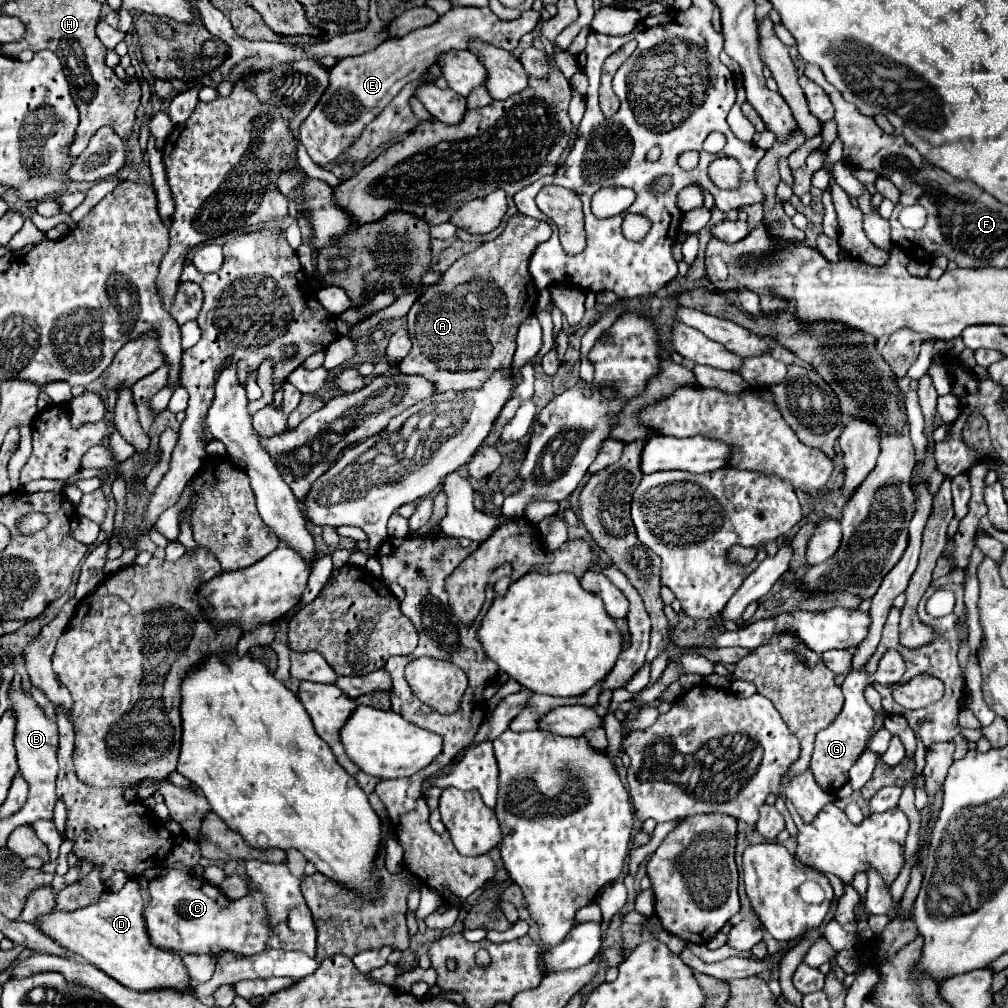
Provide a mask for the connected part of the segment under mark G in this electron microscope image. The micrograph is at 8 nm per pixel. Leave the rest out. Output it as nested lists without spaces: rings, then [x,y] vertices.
[[[864,666],[858,668],[858,672],[848,674],[844,684],[842,684],[842,690],[844,690],[844,696],[846,696],[842,712],[836,716],[836,720],[826,730],[820,730],[816,734],[810,770],[814,772],[816,782],[828,792],[836,792],[838,788],[842,788],[848,782],[850,766],[858,760],[858,756],[866,748],[868,734],[874,726],[874,710],[868,706],[868,702],[864,698],[864,690],[870,684],[874,684],[874,678],[864,670]]]

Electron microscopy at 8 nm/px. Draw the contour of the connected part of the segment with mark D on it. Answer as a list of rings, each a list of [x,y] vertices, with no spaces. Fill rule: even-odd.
[[[128,880],[126,886],[114,894],[114,892],[102,892],[100,900],[74,910],[74,912],[50,912],[38,918],[38,926],[42,928],[44,934],[48,934],[50,938],[54,938],[62,948],[82,956],[88,964],[100,968],[102,972],[106,972],[108,976],[112,976],[114,980],[118,980],[120,984],[124,984],[126,988],[138,990],[138,992],[148,992],[148,990],[162,990],[162,988],[170,988],[170,990],[178,990],[178,992],[190,992],[194,988],[194,982],[180,958],[180,954],[174,952],[166,952],[160,948],[154,948],[148,940],[146,934],[146,926],[142,920],[142,910],[144,910],[144,902],[140,896],[140,888],[136,880]]]

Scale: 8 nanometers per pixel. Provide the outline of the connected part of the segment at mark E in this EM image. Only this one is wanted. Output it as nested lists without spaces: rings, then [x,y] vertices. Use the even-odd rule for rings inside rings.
[[[454,6],[432,26],[418,28],[396,40],[388,40],[362,56],[342,58],[330,70],[328,90],[300,128],[300,142],[306,146],[306,152],[314,164],[326,166],[334,162],[334,158],[360,136],[364,126],[370,124],[370,120],[374,120],[374,116],[378,116],[382,108],[386,108],[386,104],[398,94],[398,90],[402,90],[408,82],[418,80],[420,74],[424,74],[432,64],[436,64],[440,54],[450,50],[468,50],[468,44],[474,40],[492,44],[496,48],[514,50],[520,38],[532,32],[538,22],[540,12],[536,10],[526,10],[514,20],[502,20],[490,8]]]

